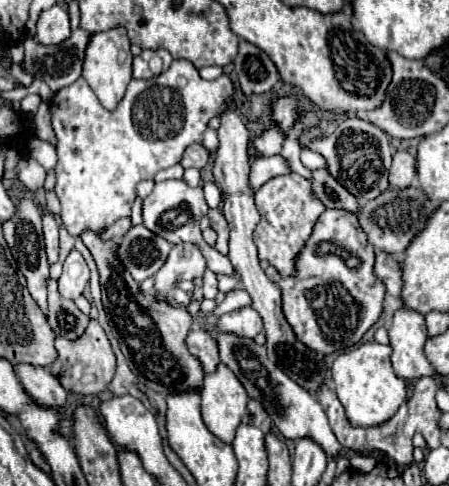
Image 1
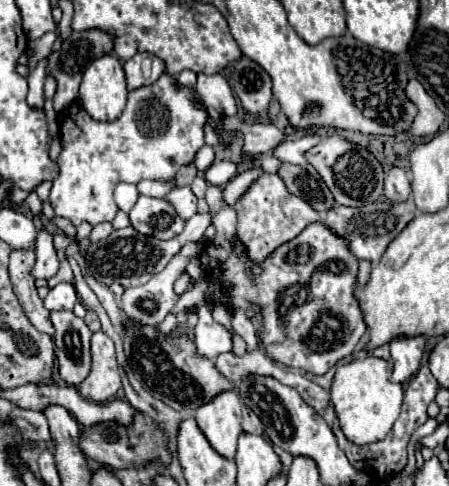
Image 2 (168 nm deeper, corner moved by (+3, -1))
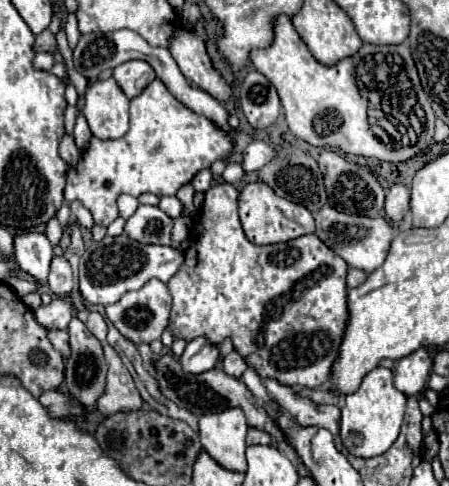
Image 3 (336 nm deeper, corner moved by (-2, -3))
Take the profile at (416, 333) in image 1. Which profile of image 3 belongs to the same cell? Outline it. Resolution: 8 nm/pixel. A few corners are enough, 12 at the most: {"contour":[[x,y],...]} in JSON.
{"contour":[[419,348],[395,362],[395,388],[425,388],[431,356]]}

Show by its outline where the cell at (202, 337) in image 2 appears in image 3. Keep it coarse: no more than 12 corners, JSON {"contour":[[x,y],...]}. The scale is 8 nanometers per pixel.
{"contour":[[205,336],[187,344],[181,360],[185,372],[215,368],[217,344]]}

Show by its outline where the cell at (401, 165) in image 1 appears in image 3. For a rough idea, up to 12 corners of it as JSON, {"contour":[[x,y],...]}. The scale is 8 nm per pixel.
{"contour":[[409,188],[387,190],[385,216],[399,222],[409,212]]}

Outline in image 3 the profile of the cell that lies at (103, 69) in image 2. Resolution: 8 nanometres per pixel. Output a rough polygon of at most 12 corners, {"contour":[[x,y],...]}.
{"contour":[[113,76],[87,86],[83,114],[93,136],[129,130],[129,98]]}

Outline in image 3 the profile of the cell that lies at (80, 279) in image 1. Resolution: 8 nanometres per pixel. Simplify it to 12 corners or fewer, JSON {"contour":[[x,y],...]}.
{"contour":[[67,296],[33,310],[41,326],[65,330],[73,318]]}

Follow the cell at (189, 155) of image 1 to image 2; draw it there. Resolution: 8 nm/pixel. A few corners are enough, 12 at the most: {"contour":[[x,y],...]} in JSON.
{"contour":[[194,164],[180,168],[178,186],[190,186],[198,174]]}

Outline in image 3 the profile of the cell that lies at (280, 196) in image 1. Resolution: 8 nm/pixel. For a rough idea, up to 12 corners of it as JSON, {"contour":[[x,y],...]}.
{"contour":[[251,182],[239,218],[257,246],[315,232],[313,214]]}

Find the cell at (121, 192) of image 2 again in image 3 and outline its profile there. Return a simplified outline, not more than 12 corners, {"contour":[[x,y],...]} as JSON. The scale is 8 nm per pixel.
{"contour":[[121,194],[117,204],[123,218],[137,210],[139,200],[131,194]]}

